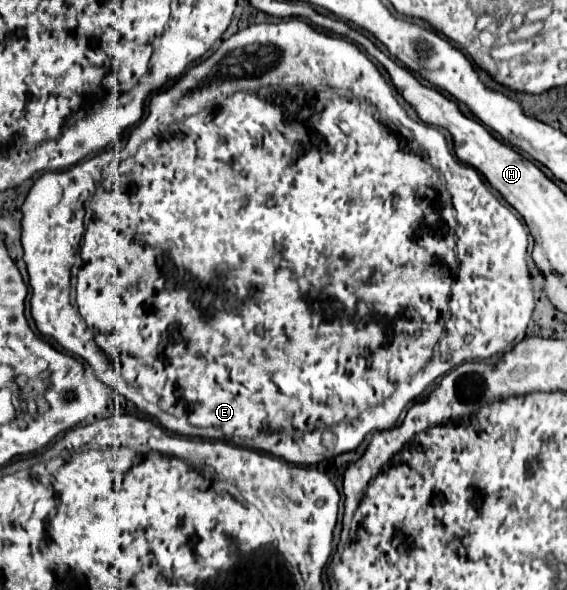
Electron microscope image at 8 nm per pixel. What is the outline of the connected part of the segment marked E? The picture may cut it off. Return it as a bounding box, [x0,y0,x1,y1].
[21,18,535,464]

